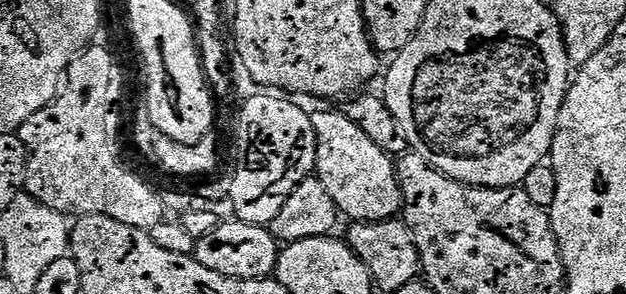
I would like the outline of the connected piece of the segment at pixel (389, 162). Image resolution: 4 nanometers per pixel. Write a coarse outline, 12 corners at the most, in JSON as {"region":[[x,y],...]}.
{"region":[[342,112],[313,115],[316,176],[355,223],[403,209],[396,162]]}

